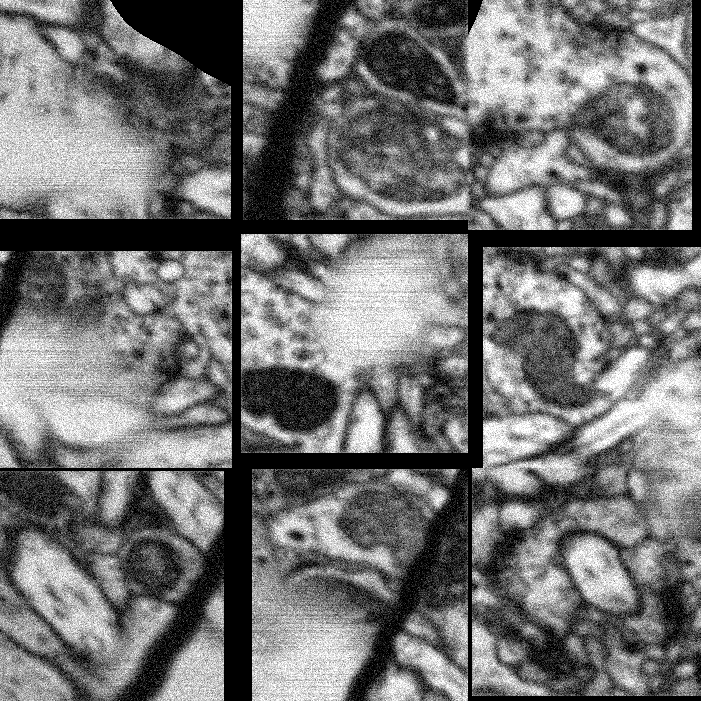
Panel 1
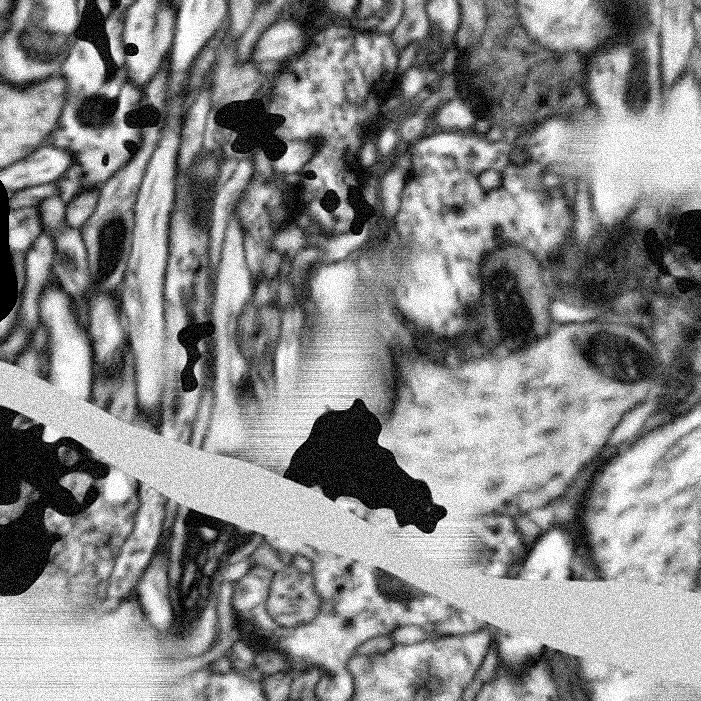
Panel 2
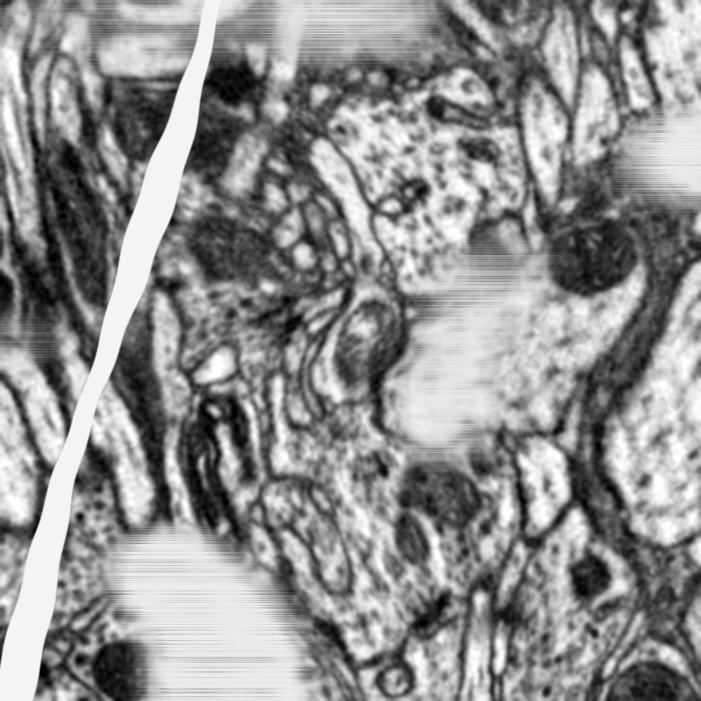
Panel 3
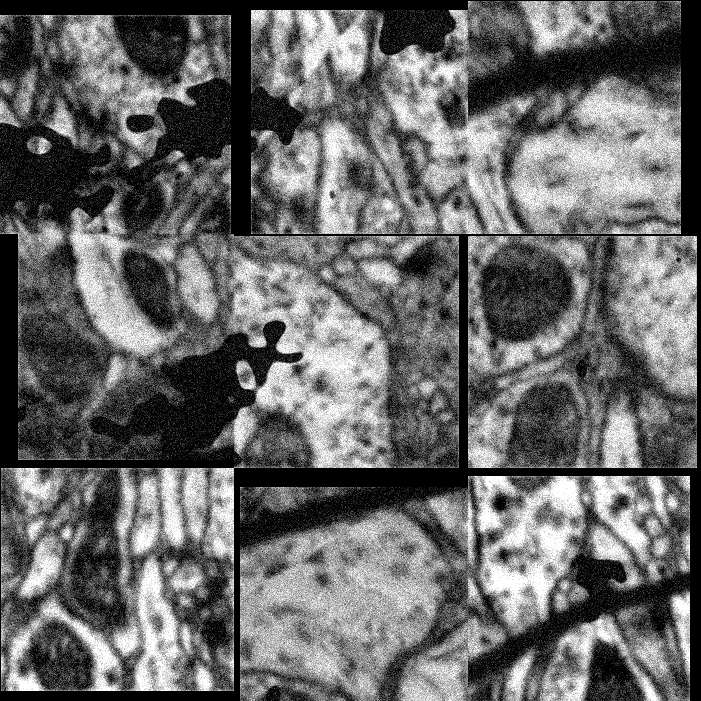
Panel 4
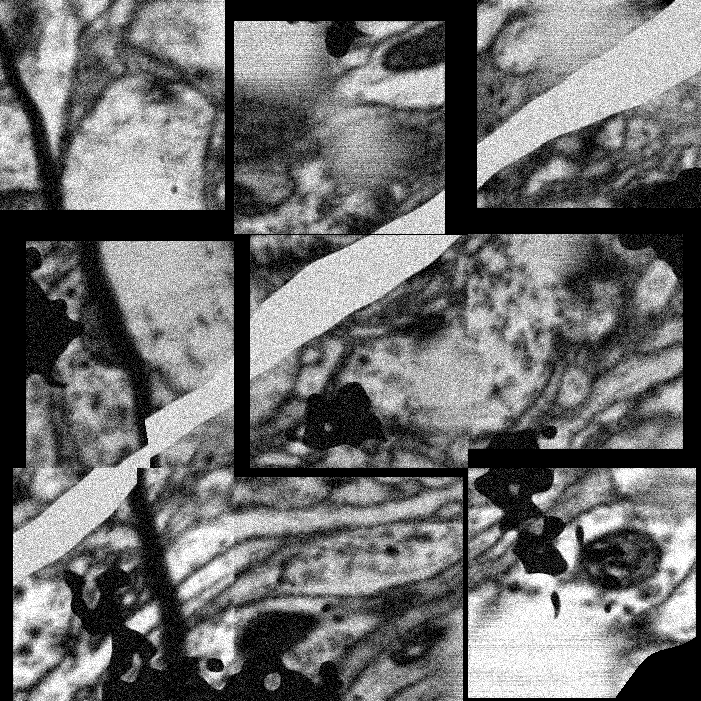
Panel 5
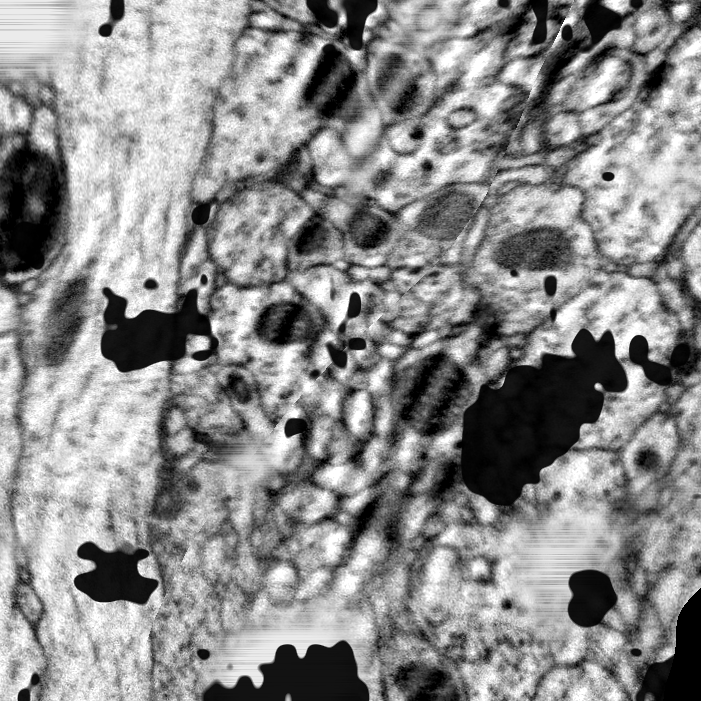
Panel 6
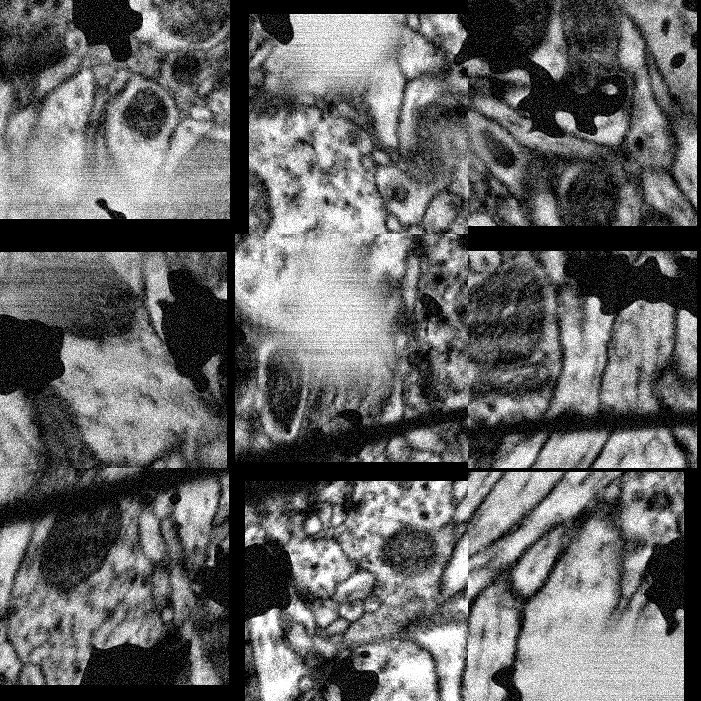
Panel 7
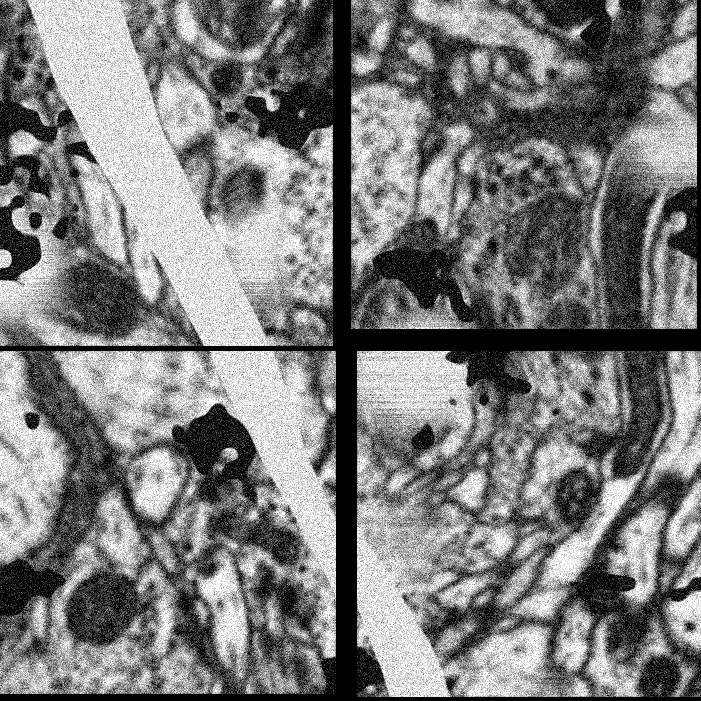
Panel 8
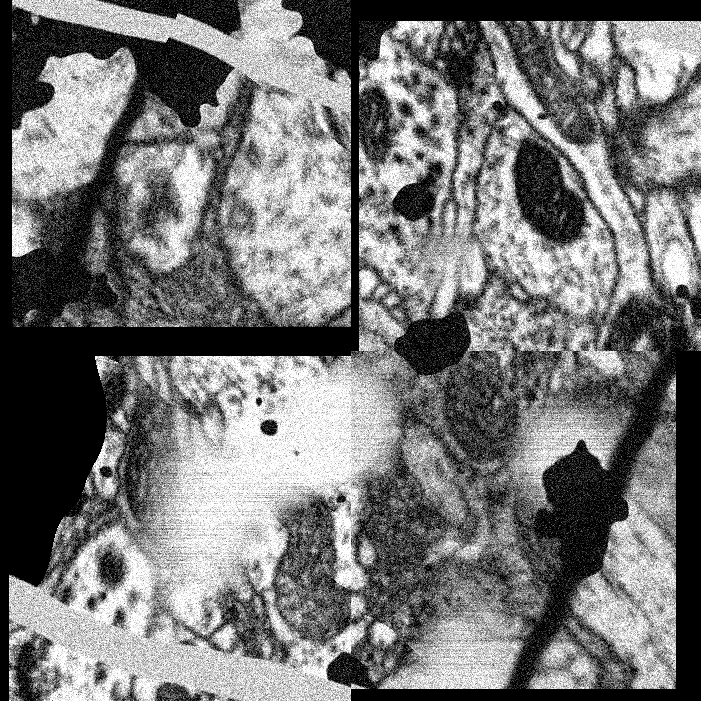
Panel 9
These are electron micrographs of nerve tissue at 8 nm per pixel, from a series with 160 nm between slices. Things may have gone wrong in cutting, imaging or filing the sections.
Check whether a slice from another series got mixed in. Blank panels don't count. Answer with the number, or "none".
6

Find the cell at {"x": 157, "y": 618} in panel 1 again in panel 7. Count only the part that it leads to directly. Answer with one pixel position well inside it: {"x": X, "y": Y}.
{"x": 640, "y": 349}

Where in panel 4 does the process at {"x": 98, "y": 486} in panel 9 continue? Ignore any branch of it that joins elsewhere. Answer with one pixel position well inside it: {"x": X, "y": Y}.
{"x": 44, "y": 569}

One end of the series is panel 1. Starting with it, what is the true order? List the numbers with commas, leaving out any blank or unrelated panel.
1, 7, 8, 3, 2, 5, 4, 9

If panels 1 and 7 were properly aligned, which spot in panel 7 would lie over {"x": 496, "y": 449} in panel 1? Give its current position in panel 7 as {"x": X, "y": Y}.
{"x": 502, "y": 523}

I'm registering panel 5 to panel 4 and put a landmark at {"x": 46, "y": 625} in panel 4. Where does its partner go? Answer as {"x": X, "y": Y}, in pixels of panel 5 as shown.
{"x": 654, "y": 553}

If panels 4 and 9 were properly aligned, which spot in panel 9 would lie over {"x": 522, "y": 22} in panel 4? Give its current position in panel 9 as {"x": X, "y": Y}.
{"x": 315, "y": 526}

